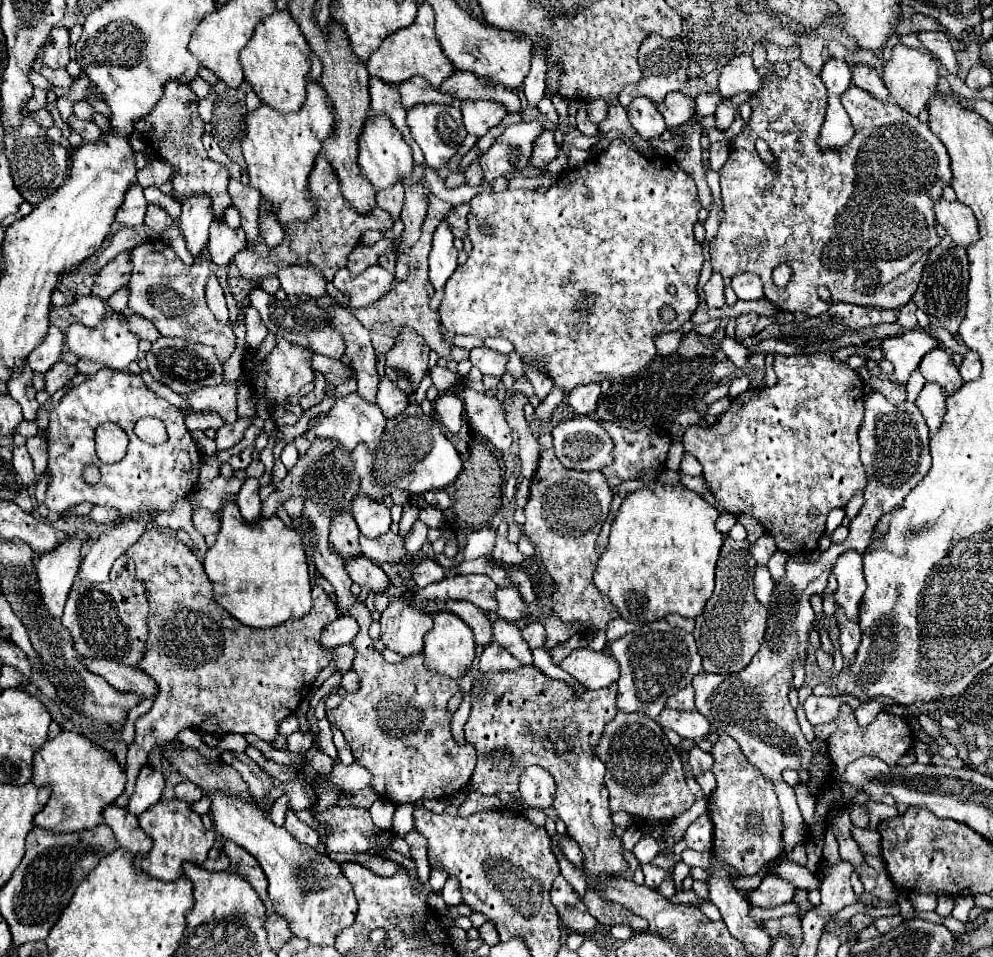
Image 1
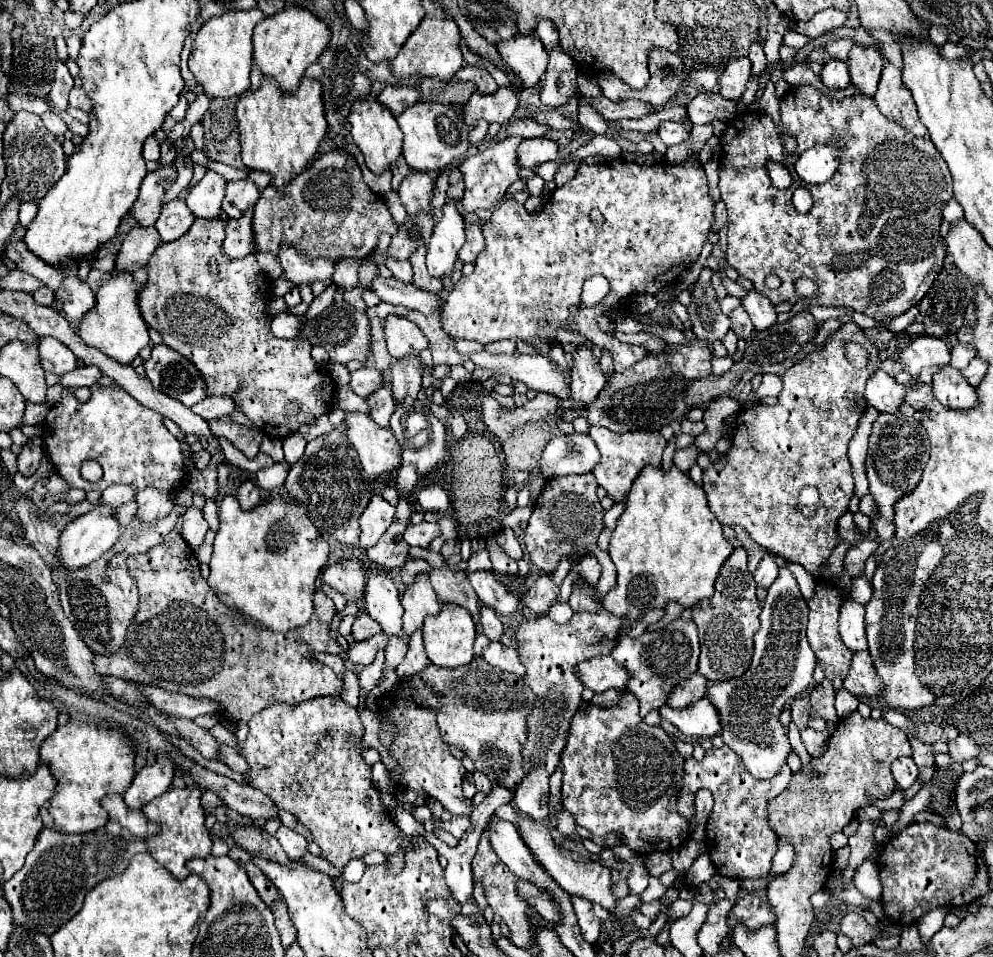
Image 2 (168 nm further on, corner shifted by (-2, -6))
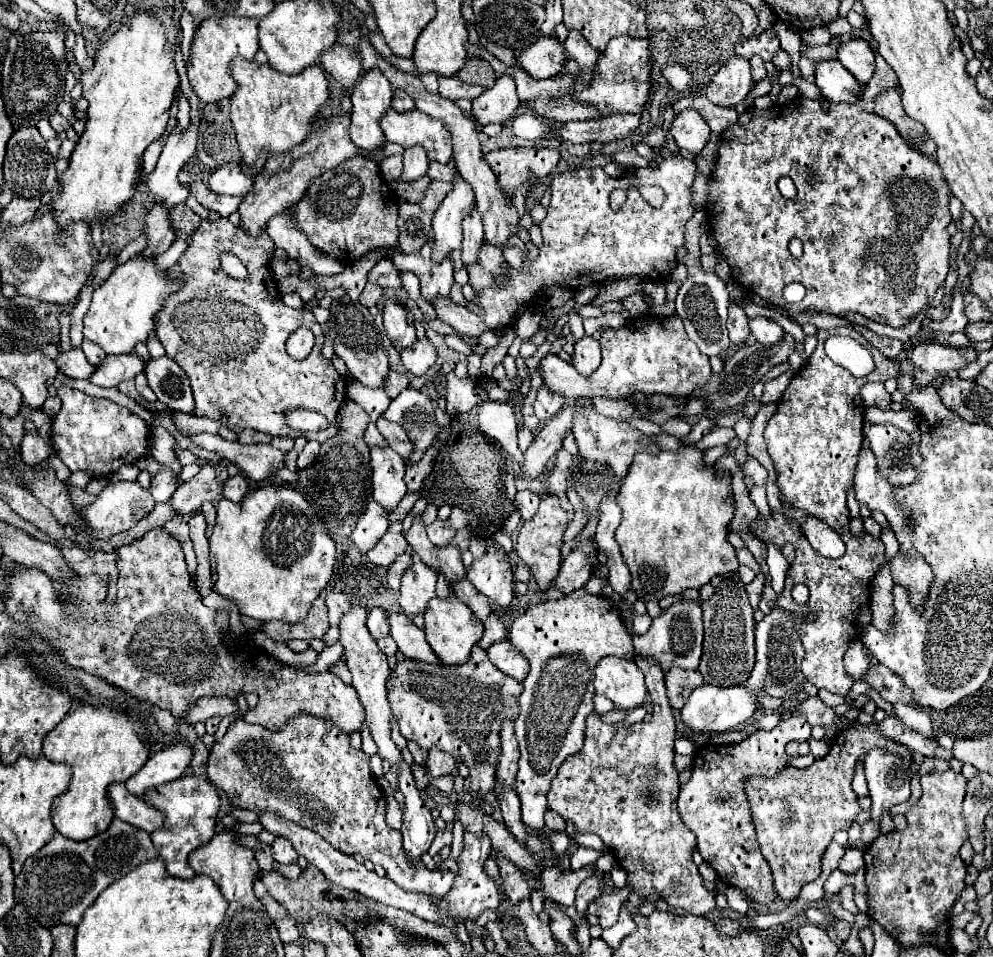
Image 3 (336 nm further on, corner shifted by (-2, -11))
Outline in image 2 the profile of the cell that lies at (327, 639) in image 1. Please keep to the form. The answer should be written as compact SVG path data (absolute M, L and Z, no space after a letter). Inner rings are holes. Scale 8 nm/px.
M359 613L357 621L353 623L353 629L351 629L351 639L353 641L365 641L369 637L373 637L375 633L381 633L381 627L379 623L375 623L367 613Z

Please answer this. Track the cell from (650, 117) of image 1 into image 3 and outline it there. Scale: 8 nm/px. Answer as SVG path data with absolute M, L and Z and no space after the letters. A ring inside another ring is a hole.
M695 108L681 110L675 116L673 128L671 128L671 134L673 134L677 146L687 150L687 152L691 152L691 154L701 152L701 148L709 140L709 132L711 130L709 130L705 118Z

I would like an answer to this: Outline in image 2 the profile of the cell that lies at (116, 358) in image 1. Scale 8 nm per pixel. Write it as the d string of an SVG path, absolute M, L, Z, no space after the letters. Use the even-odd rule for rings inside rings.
M117 273L103 281L97 293L97 305L81 319L79 337L89 345L99 349L101 353L109 355L111 359L119 361L121 365L129 365L143 347L149 345L147 323L143 321L137 305L139 289L133 287L131 273Z

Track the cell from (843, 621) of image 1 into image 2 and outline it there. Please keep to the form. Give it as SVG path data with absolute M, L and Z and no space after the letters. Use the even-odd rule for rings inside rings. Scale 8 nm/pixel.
M867 651L853 653L851 669L847 679L843 681L843 687L857 697L861 695L871 697L881 693L881 683L879 683L879 677L875 675L875 667L871 667L871 657Z

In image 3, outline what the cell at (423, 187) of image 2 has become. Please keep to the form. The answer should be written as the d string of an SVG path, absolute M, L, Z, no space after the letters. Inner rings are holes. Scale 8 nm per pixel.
M421 146L407 148L403 158L405 158L405 170L403 170L401 178L399 178L401 182L411 182L411 180L417 180L417 178L425 176L429 158L427 158L427 152Z

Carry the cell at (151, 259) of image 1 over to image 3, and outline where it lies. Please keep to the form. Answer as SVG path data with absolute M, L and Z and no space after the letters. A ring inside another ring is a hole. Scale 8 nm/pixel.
M221 218L219 222L205 220L201 224L201 228L195 230L195 234L191 236L191 244L181 254L179 262L167 270L169 276L175 276L175 278L185 276L185 282L183 282L183 288L177 294L173 294L165 302L163 310L157 314L155 334L161 340L161 344L165 346L167 356L173 358L189 376L191 388L193 388L193 398L195 398L195 414L207 416L207 418L213 418L219 422L221 410L225 410L227 428L237 434L245 428L253 428L253 430L259 430L259 432L265 432L271 436L289 436L289 438L305 436L307 440L325 442L337 434L337 426L333 424L333 420L335 420L341 404L345 402L347 382L333 368L331 360L323 358L323 354L321 354L325 338L323 338L321 326L317 324L315 316L309 310L293 310L283 304L277 284L273 280L271 268L269 268L273 250L275 250L275 244L269 238L265 228L259 236L249 236L249 232L243 230L241 226L233 226L229 222L229 218ZM223 252L235 254L245 264L245 268L249 272L247 278L237 280L223 272L221 262L219 262L219 256ZM299 326L305 326L315 334L315 346L313 346L311 354L303 360L291 358L285 350L285 340ZM295 408L315 410L315 412L327 416L327 420L331 422L329 428L325 428L321 432L305 432L305 434L295 432L293 428L289 428L289 424L285 420L285 414Z

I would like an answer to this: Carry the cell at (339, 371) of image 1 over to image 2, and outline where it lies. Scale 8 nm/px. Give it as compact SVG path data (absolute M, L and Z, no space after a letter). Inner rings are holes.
M363 367L363 369L351 373L349 387L359 397L367 397L367 395L371 395L371 391L375 391L375 387L379 387L379 383L383 383L383 373L373 367Z

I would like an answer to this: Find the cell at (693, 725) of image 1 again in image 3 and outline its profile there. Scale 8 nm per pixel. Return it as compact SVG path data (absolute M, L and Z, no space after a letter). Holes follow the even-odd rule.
M703 684L691 692L687 704L681 710L681 720L685 722L689 730L695 730L695 732L725 732L753 718L757 708L759 704L745 684L729 686L729 688L717 688L711 684Z

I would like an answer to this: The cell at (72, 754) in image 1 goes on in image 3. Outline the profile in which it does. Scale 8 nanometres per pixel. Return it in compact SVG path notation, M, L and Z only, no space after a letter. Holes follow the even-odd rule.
M79 704L43 740L43 754L51 762L65 762L73 768L69 788L53 802L53 824L59 834L71 840L89 840L107 830L115 812L107 798L107 786L125 782L149 758L147 726L125 712L107 706Z

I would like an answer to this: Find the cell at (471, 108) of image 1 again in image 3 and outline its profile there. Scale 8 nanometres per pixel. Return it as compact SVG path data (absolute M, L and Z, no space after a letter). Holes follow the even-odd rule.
M503 74L497 78L493 88L487 88L479 98L473 100L473 114L475 120L483 126L491 122L505 124L515 116L519 104L521 102L515 92L515 80L509 74Z

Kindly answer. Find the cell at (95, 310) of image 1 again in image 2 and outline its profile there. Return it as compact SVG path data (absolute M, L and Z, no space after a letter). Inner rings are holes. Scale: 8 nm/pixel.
M71 261L67 263L67 267L59 267L59 269L65 269L67 279L55 291L57 299L63 301L65 317L71 323L79 323L85 317L85 313L89 313L95 307L95 301L97 301L89 285L77 279L77 267L79 267L79 261Z

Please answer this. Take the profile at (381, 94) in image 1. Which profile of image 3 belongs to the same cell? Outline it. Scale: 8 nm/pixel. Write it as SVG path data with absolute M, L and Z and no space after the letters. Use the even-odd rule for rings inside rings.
M395 90L395 96L393 96L393 110L395 112L407 112L407 110L413 110L415 104L411 100L411 96L407 96L407 92L403 90Z

